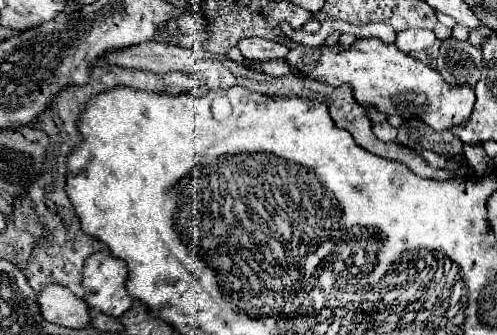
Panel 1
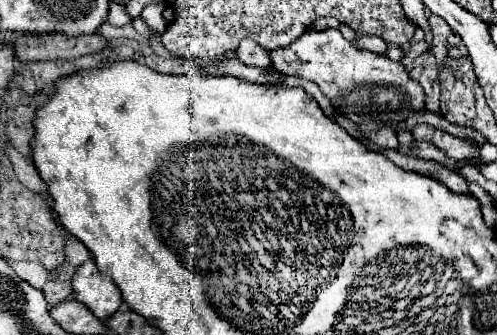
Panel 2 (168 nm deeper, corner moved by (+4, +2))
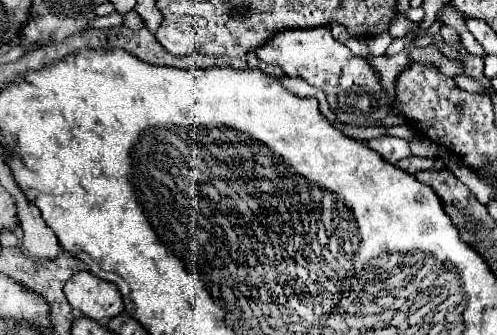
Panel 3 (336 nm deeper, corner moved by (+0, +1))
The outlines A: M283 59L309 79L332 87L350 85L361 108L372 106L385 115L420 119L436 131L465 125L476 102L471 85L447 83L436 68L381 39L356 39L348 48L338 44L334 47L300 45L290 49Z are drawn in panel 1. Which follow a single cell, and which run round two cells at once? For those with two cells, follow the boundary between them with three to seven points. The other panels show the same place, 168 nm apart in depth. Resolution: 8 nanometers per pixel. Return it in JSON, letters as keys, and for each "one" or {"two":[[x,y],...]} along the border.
{"A":"one"}

